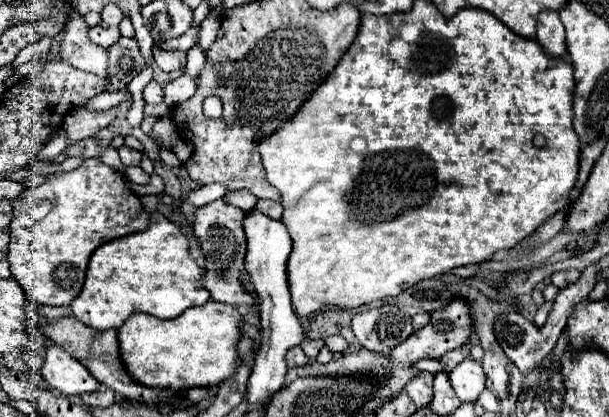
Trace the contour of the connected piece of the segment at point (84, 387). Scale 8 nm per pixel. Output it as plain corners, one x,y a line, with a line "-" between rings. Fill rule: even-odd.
56,345
48,347
40,375
50,385
50,389
56,389
62,395
82,395
98,391
100,387
100,383
84,365
80,365
74,357

